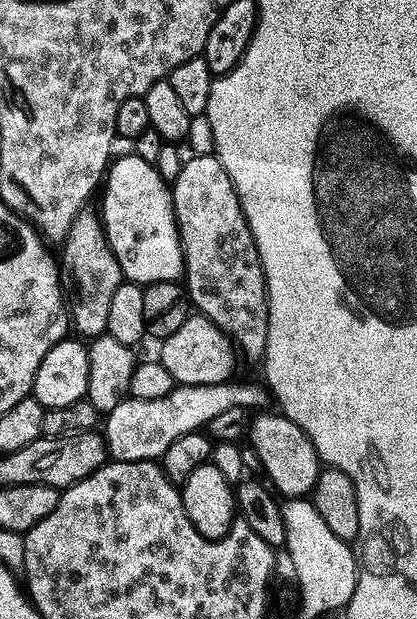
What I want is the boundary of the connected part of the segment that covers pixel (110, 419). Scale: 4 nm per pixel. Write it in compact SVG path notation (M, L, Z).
M233 381L222 385L177 386L176 390L170 393L170 397L162 397L162 401L138 401L129 397L124 400L122 405L118 405L118 409L107 412L102 434L104 442L108 445L109 456L118 463L151 463L163 460L166 449L170 449L170 445L174 445L174 441L211 428L214 417L222 417L222 413L230 413L230 409L239 407L247 411L258 411L265 408L262 406L265 405L266 399L268 400L268 391L263 384L260 385L240 384L239 381Z

